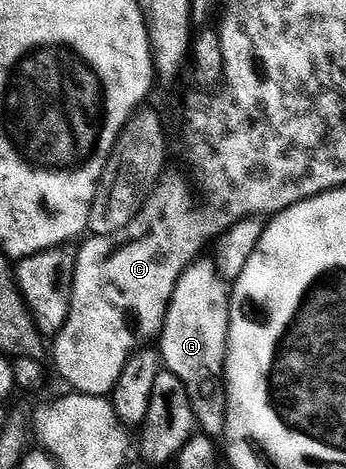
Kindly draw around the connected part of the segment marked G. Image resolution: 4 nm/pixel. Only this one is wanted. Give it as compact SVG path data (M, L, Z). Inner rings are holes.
M202 255L195 259L182 272L182 277L174 289L175 298L187 297L182 309L190 313L194 321L185 321L178 317L167 320L162 326L160 342L160 361L165 372L171 373L184 385L190 397L191 407L195 411L197 428L211 439L222 439L226 436L226 344L230 338L230 322L202 321L206 313L229 314L232 289L218 269Z

